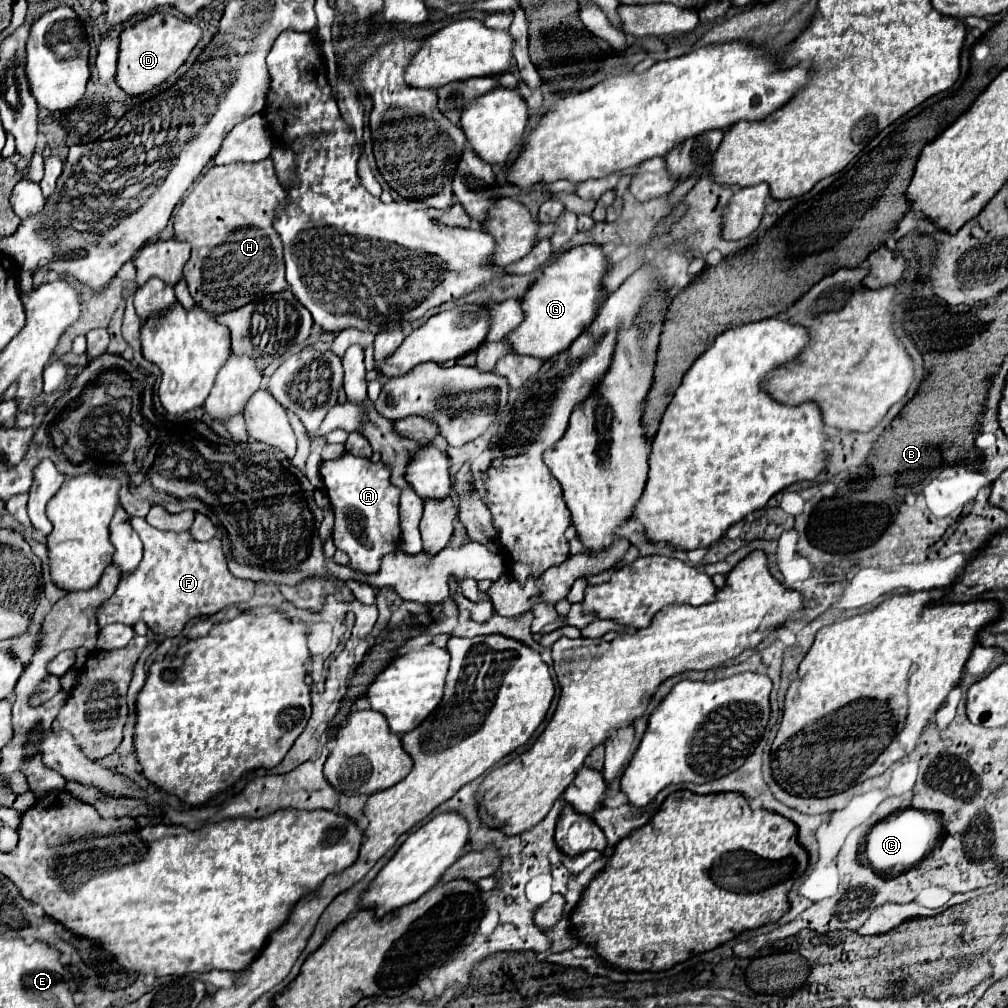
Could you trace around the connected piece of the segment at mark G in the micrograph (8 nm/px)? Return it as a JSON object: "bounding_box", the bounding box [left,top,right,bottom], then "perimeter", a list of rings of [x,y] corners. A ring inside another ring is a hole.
{"bounding_box":[505,246,607,360],"perimeter":[[[573,246],[569,252],[561,254],[555,262],[543,268],[541,276],[527,288],[521,298],[521,310],[525,314],[523,322],[505,336],[505,342],[515,354],[533,356],[547,360],[561,354],[571,346],[571,342],[589,326],[601,306],[603,290],[601,278],[605,274],[607,260],[601,246]]]}

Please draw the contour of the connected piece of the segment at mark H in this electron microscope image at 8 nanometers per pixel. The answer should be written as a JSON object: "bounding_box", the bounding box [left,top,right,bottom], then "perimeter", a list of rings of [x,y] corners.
{"bounding_box":[175,158,287,314],"perimeter":[[[271,158],[261,162],[211,166],[209,172],[205,172],[191,188],[175,216],[175,236],[177,240],[191,244],[191,258],[183,268],[183,276],[197,306],[205,308],[209,314],[219,314],[245,306],[255,298],[255,294],[273,294],[287,288],[283,246],[281,238],[277,238],[277,232],[273,230],[273,216],[279,202],[285,204],[285,190],[275,176]]]}

